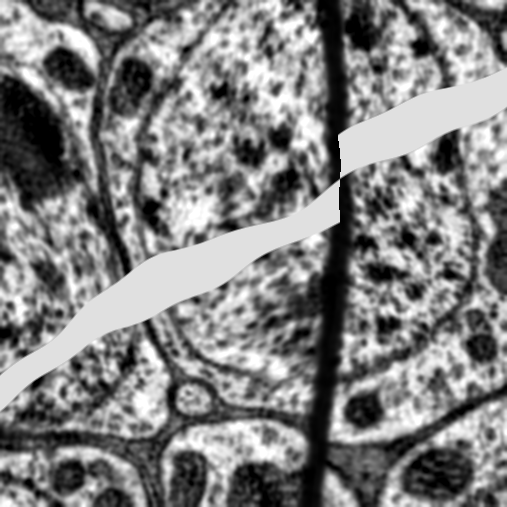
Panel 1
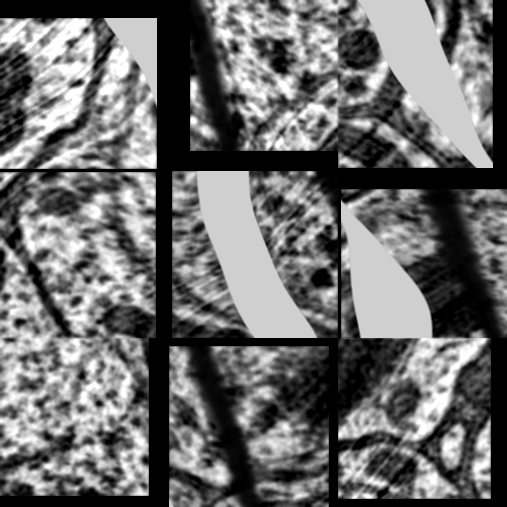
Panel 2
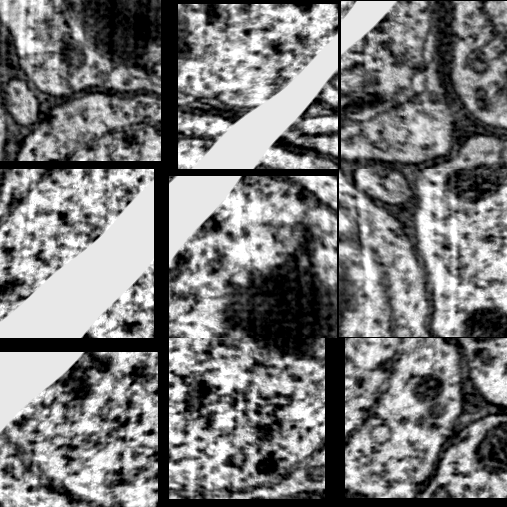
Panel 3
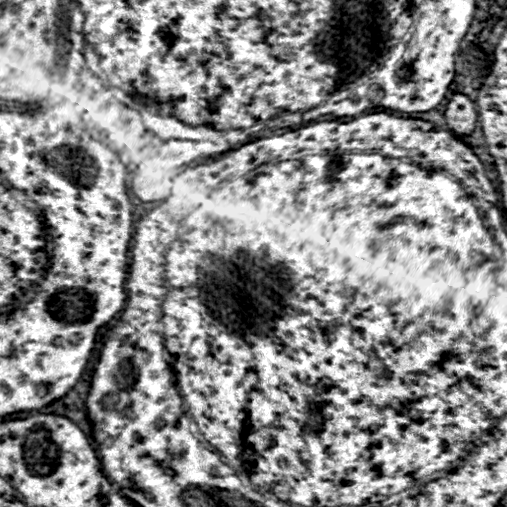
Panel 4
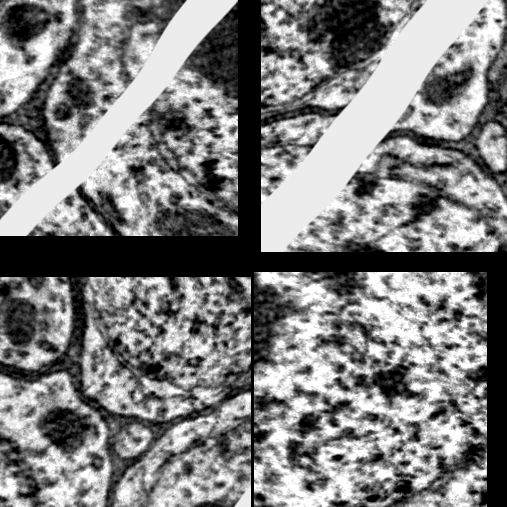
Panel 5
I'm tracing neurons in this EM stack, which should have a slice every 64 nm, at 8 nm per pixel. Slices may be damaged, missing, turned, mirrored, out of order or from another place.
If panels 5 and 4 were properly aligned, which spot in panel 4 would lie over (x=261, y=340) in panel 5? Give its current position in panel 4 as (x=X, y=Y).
(x=272, y=316)

